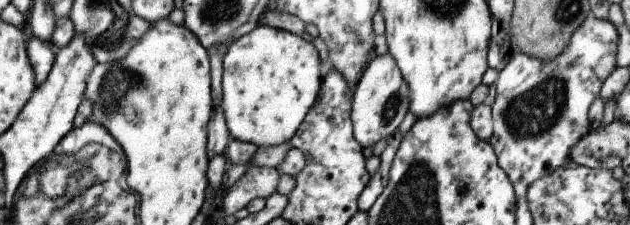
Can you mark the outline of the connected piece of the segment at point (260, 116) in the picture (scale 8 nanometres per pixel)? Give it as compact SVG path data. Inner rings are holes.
M258 25L235 40L223 58L222 101L232 140L277 147L291 142L321 92L319 50L300 35Z

